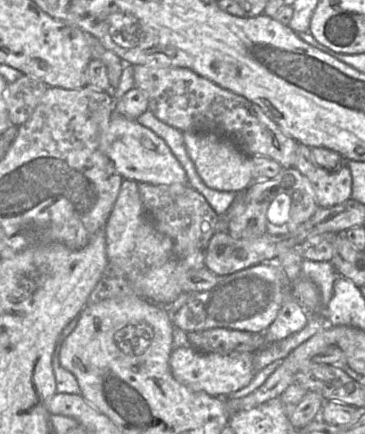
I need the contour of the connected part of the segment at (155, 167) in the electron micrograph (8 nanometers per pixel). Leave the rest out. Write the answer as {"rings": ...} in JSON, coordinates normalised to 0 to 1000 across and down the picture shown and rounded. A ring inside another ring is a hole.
{"rings":[[[310,256],[277,316],[277,341],[340,410],[419,426],[512,424],[510,396],[460,334],[408,295]]]}

